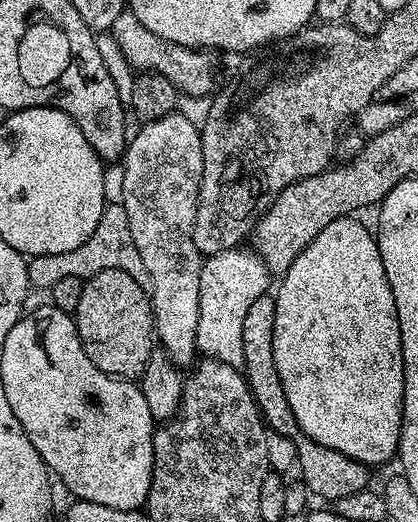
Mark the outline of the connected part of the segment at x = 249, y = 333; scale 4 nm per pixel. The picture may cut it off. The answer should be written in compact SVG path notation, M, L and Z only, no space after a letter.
M265 293L253 300L241 330L243 357L243 374L249 388L257 401L257 406L265 424L276 434L292 442L297 468L301 470L304 482L317 496L327 500L341 500L353 496L365 489L372 471L363 462L349 457L347 453L333 450L327 445L317 444L297 424L290 400L286 396L284 385L277 373L273 359L273 329L276 320L276 297Z

